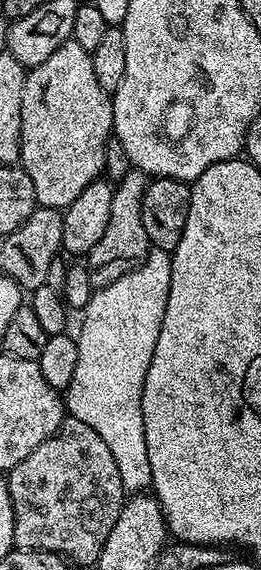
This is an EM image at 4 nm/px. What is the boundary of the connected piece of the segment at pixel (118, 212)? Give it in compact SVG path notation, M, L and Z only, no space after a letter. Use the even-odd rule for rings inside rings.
M131 169L127 177L116 180L111 197L111 221L107 221L107 229L99 245L91 249L87 256L87 266L91 285L94 289L111 285L119 277L133 271L145 262L151 244L147 237L147 229L143 229L143 193L147 193L150 176L144 171Z

